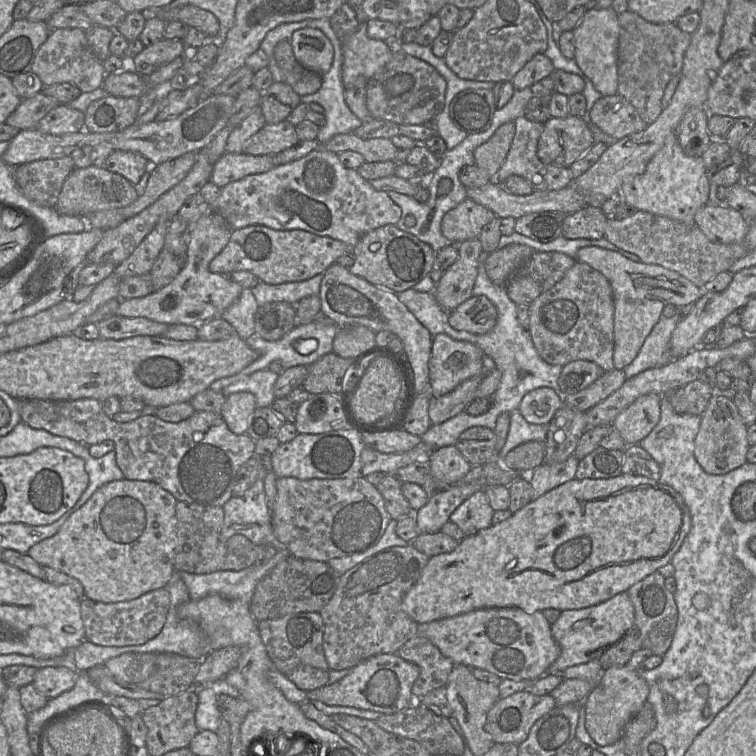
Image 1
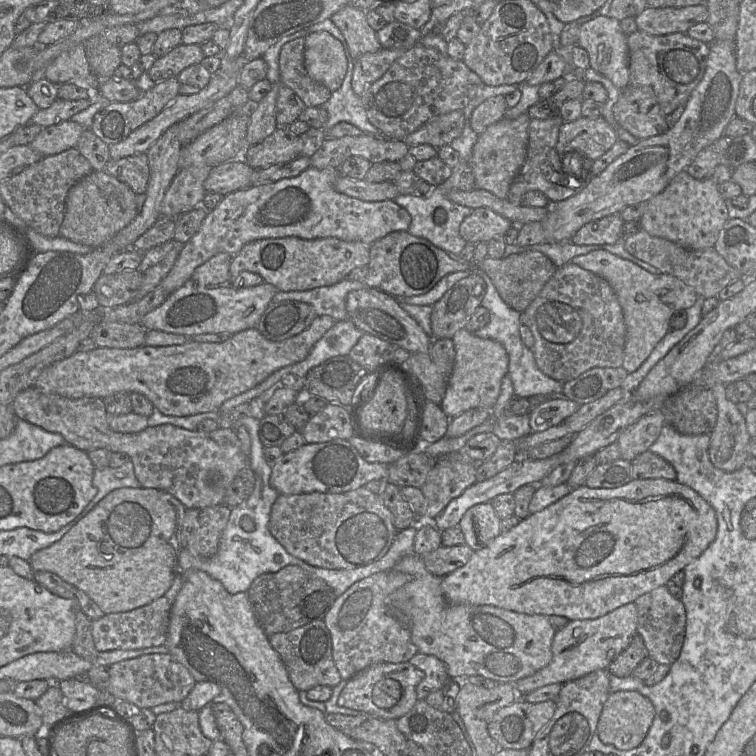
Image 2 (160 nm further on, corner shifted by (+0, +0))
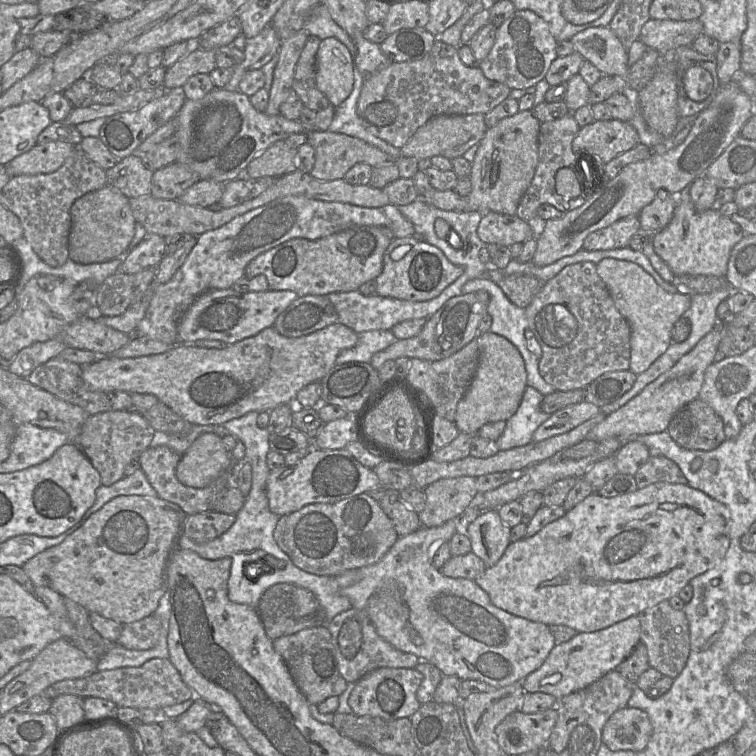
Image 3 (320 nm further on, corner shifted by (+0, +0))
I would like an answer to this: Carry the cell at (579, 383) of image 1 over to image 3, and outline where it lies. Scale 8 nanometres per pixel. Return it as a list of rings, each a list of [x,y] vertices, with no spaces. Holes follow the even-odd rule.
[[[630,370],[604,373],[584,389],[584,401],[599,408],[610,404],[631,389],[636,377]]]

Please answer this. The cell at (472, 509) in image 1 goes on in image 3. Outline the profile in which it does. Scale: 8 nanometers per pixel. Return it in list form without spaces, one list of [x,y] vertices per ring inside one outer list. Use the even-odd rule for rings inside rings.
[[[494,509],[481,512],[467,527],[472,552],[483,560],[486,568],[494,566],[511,543],[511,528]]]

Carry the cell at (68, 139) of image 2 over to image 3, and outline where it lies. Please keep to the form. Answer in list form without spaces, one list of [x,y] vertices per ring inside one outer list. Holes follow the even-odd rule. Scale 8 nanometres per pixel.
[[[62,141],[37,143],[28,152],[7,163],[6,170],[11,178],[53,173],[63,165],[74,149],[74,145]]]

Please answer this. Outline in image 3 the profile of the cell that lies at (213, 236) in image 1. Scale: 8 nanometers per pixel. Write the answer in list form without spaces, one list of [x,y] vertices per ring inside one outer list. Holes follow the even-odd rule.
[[[232,288],[210,290],[200,295],[178,324],[179,344],[211,339],[233,344],[273,327],[277,317],[298,298],[291,290],[238,292]]]

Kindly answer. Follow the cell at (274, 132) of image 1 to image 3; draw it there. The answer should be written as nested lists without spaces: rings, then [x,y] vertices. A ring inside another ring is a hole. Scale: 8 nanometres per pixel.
[[[280,140],[253,159],[246,168],[250,179],[262,177],[280,178],[296,168],[297,149]]]

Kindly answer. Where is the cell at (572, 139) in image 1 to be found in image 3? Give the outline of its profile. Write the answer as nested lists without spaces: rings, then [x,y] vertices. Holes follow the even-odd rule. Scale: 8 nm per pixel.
[[[610,119],[606,121],[595,120],[591,124],[580,128],[575,136],[572,148],[575,153],[584,156],[590,156],[606,164],[613,158],[637,146],[640,143],[639,135],[636,129],[627,121]]]

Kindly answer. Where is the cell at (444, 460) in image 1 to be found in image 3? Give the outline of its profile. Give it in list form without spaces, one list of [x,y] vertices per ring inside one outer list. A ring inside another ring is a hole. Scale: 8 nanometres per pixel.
[[[461,476],[444,478],[424,490],[425,508],[419,513],[422,527],[438,527],[461,515],[478,493],[476,478]]]

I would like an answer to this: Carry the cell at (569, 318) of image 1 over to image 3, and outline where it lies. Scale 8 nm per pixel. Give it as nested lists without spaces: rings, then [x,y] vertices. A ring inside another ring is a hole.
[[[580,262],[563,268],[555,277],[544,283],[525,308],[528,328],[542,349],[539,358],[541,377],[556,391],[585,389],[604,373],[629,370],[631,328],[620,314],[593,262]]]

